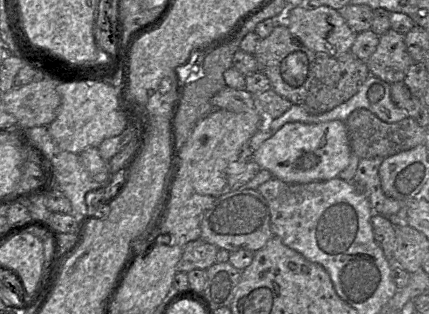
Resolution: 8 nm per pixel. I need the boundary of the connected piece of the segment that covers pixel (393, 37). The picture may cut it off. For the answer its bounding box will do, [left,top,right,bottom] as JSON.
[367,29,413,84]

